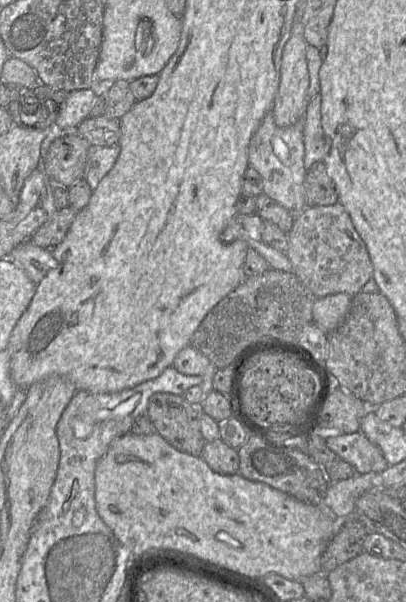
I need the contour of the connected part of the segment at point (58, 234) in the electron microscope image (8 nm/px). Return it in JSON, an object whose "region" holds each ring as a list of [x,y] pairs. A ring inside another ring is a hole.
{"region":[[[70,207],[56,211],[52,218],[41,226],[29,239],[36,246],[52,249],[66,237],[78,210]]]}

